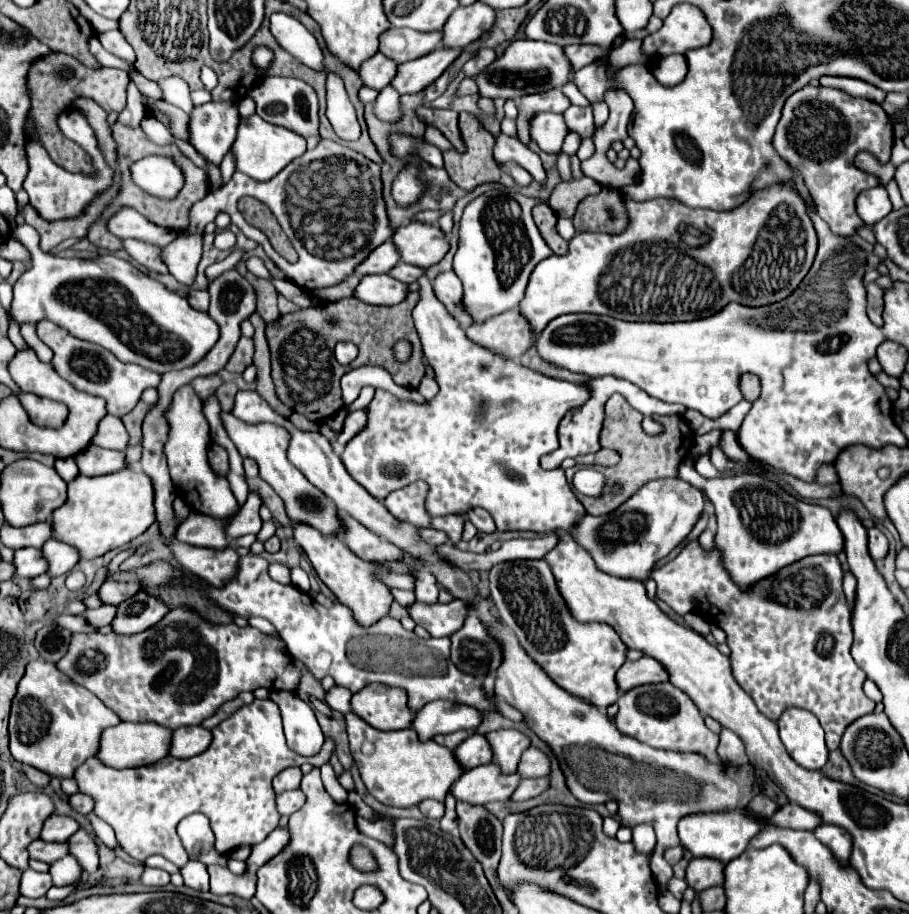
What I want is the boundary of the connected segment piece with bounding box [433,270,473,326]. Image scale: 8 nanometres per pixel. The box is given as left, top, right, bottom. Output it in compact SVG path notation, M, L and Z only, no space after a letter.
M441 272L435 280L433 280L433 292L435 296L445 304L445 308L449 310L449 314L453 314L461 326L469 326L473 320L463 312L461 306L461 296L463 296L463 288L461 288L461 280L457 278L457 274L451 272Z

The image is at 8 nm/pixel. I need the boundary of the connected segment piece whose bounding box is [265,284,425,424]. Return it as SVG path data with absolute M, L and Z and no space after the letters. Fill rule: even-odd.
M411 284L405 300L397 306L371 306L355 298L343 298L313 308L299 308L267 324L265 336L271 348L271 378L279 400L293 412L299 412L309 420L321 424L343 408L339 388L341 376L365 364L387 368L395 384L417 390L421 378L425 376L423 350L411 318L411 310L415 308L417 300L417 284ZM399 338L409 338L413 344L413 356L405 364L397 362L391 354L393 342ZM341 340L353 342L359 348L359 356L347 366L335 360L335 344Z

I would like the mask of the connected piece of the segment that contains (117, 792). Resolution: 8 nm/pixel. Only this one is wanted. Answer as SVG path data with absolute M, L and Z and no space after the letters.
M253 700L251 704L239 708L233 712L229 718L225 718L219 726L211 730L213 740L211 746L193 758L187 760L177 760L171 756L165 756L165 760L159 760L149 766L137 766L137 768L125 768L125 770L115 770L103 766L99 760L85 760L77 770L75 770L75 780L79 784L79 792L89 794L95 800L93 812L105 820L117 836L119 846L135 860L145 862L153 854L161 854L179 868L187 864L187 852L181 846L181 840L177 836L177 824L185 816L193 812L201 812L209 818L211 830L215 834L215 848L221 854L229 854L229 850L249 844L255 846L261 840L267 838L269 832L273 832L279 824L279 812L275 808L275 794L271 788L271 780L285 768L291 766L301 766L305 762L313 766L323 766L329 762L329 756L333 752L333 740L325 740L323 750L315 754L315 758L305 758L299 756L297 752L291 752L285 742L283 726L281 726L281 714L279 708L273 700Z

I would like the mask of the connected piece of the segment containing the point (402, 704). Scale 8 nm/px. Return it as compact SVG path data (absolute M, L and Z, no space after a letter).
M367 684L361 692L353 694L351 710L361 716L361 720L383 732L409 728L413 720L413 714L407 708L405 690L383 684Z

